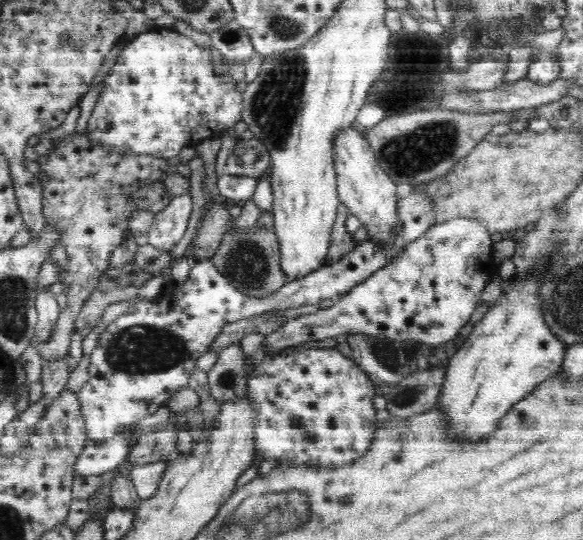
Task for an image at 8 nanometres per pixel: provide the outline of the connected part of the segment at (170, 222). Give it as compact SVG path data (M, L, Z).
M190 194L176 196L163 211L155 214L147 235L149 246L170 252L183 239L191 212Z

